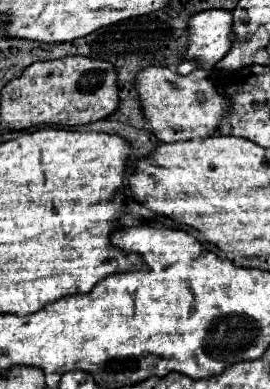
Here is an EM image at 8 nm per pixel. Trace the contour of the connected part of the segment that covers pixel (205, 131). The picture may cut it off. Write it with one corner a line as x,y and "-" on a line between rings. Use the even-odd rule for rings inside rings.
145,67
135,77
135,89
147,121
147,131
163,143
211,137
217,133
219,119
229,111
229,99
217,93
211,73
203,69
181,77
167,67

